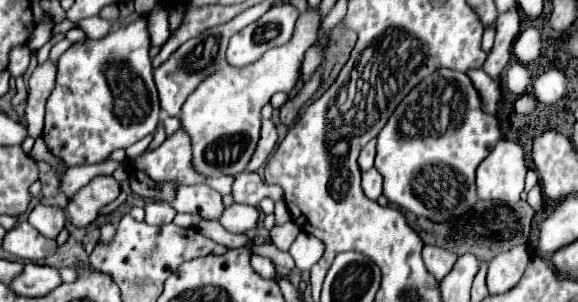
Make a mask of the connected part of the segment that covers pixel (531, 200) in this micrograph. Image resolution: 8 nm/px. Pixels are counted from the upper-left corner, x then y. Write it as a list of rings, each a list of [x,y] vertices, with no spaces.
[[[534,186],[534,188],[528,192],[528,204],[532,206],[534,212],[540,212],[540,210],[542,210],[542,202],[544,202],[542,190],[540,190],[540,186]]]

